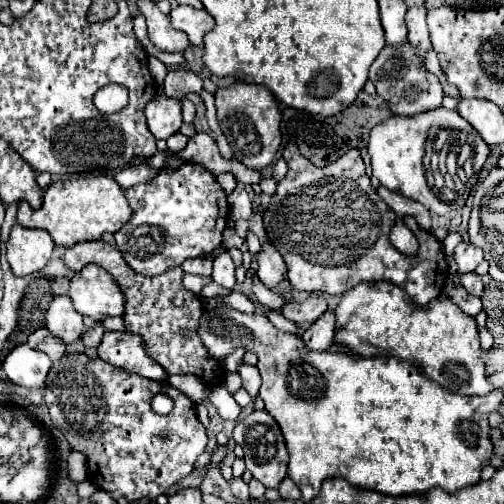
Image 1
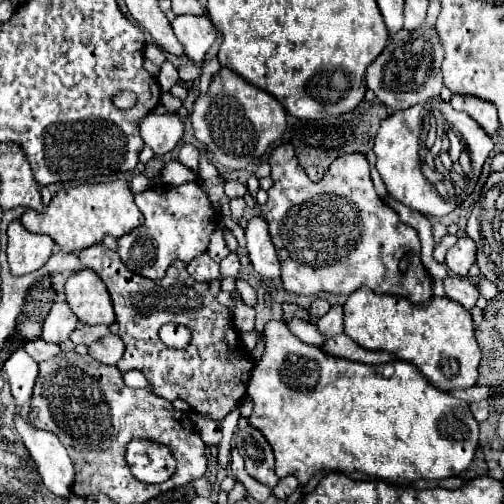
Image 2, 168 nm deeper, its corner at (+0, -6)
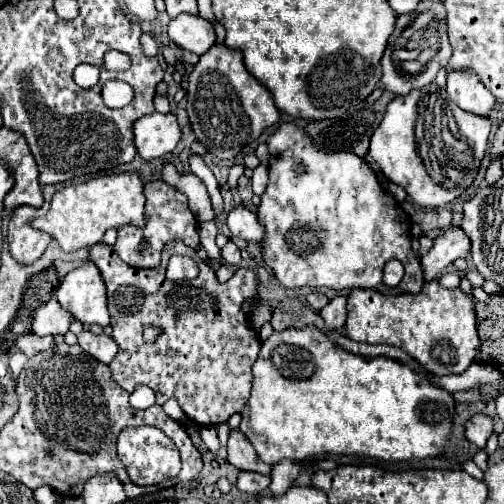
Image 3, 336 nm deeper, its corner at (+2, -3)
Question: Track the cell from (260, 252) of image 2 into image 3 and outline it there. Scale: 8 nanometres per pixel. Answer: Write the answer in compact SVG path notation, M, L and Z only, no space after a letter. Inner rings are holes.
M234 207L228 217L226 217L228 229L234 237L240 237L248 243L254 243L258 247L262 247L262 239L264 239L264 225L260 225L258 217L254 211L246 209L246 207Z

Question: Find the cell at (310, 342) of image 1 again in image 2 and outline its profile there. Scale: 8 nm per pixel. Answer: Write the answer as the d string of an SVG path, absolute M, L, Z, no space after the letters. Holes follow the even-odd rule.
M332 306L322 318L318 318L316 322L318 330L326 336L326 338L332 338L336 334L342 334L344 332L344 320L342 320L342 306Z

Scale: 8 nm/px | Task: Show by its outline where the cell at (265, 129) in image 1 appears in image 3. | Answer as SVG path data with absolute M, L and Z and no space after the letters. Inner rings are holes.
M214 45L200 57L190 73L186 101L188 119L194 127L196 139L218 159L236 159L246 145L256 141L264 129L276 125L280 119L272 93L246 71L240 51L224 45Z

